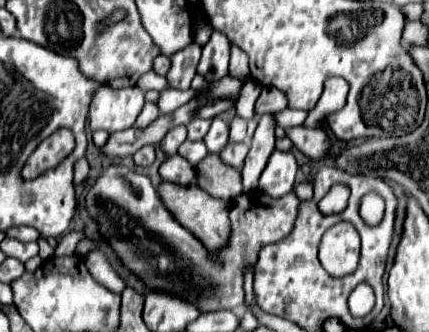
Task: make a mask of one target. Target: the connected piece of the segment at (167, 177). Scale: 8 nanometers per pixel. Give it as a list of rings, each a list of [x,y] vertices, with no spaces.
[[[180,155],[166,157],[166,161],[160,167],[160,175],[162,175],[164,181],[176,183],[176,185],[182,185],[182,187],[190,187],[190,185],[198,183],[198,171],[196,171],[196,167],[190,165]]]

